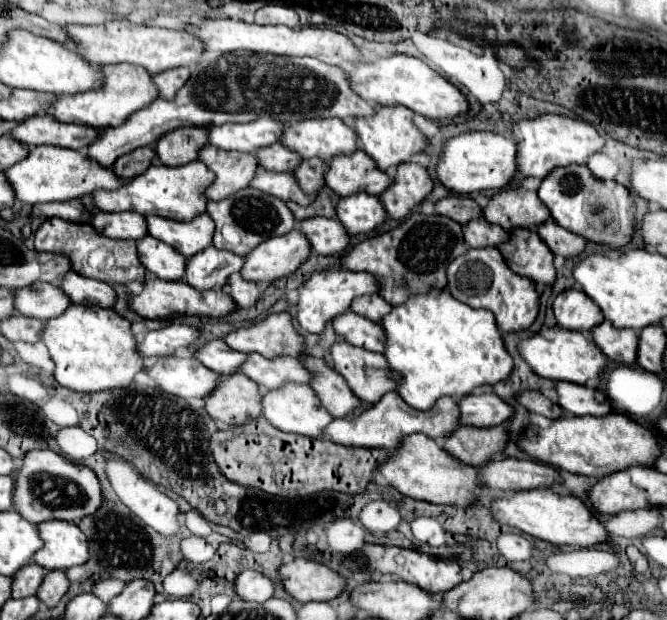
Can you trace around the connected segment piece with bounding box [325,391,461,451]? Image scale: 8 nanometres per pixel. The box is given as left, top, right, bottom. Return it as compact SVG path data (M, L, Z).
M391 391L375 405L363 403L359 407L359 411L349 415L349 419L333 419L333 423L329 423L329 427L325 429L325 437L331 441L337 441L341 445L379 447L379 449L391 451L395 447L401 447L401 441L411 433L425 433L427 437L441 441L461 425L459 419L461 419L461 413L459 413L457 401L453 407L453 397L441 397L433 409L417 411L417 409L409 407L401 399L401 395L397 395L397 391Z

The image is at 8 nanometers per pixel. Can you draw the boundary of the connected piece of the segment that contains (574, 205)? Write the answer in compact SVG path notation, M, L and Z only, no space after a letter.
M569 165L555 169L539 187L539 199L549 207L553 219L573 231L575 235L595 241L599 245L619 249L625 247L633 237L633 223L635 217L629 213L635 201L627 187L619 185L617 181L603 181L591 175L585 165Z

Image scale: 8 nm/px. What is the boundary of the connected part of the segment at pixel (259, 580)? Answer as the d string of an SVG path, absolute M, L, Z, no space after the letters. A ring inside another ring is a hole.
M241 571L235 579L235 595L245 601L267 601L273 597L273 583L257 571Z

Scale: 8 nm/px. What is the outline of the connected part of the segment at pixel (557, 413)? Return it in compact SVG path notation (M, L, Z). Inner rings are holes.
M523 391L519 395L519 403L525 405L531 413L537 413L537 415L543 415L547 419L557 419L557 417L563 417L563 409L549 401L547 397L543 397L539 391Z

